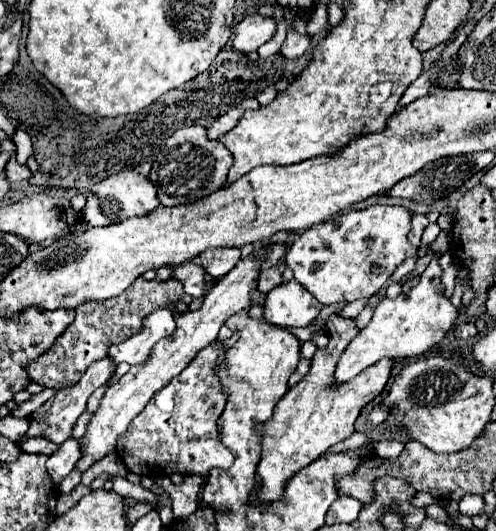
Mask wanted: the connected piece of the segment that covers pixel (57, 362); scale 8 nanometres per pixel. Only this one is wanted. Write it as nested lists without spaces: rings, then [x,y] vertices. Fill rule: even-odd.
[[[136,278],[132,286],[128,286],[128,290],[124,290],[116,298],[108,298],[104,302],[86,302],[78,306],[74,322],[68,326],[68,330],[64,330],[64,334],[60,334],[60,338],[56,338],[56,346],[36,358],[36,362],[28,362],[28,378],[44,388],[54,390],[74,386],[92,362],[106,358],[108,346],[124,342],[132,334],[136,334],[136,330],[144,326],[144,318],[150,312],[180,301],[184,294],[182,283],[175,278],[162,282]]]

